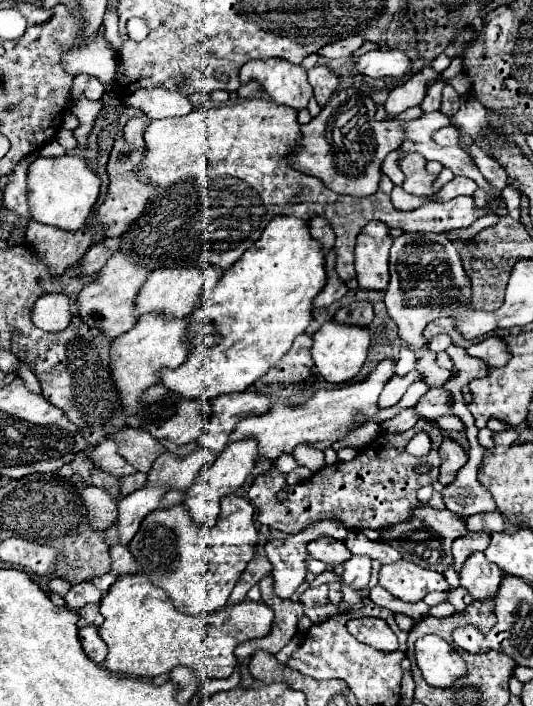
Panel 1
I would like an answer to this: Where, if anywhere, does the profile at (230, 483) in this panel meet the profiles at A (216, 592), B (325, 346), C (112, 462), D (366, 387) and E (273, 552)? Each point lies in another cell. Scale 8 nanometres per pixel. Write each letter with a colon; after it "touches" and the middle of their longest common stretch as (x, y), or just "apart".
A: touches (217, 516)
B: apart
C: apart
D: touches (248, 438)
E: apart

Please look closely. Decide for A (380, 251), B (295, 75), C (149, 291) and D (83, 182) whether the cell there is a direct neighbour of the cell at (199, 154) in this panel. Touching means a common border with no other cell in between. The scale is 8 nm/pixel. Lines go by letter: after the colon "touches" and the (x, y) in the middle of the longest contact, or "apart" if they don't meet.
A: touches (356, 239)
B: touches (284, 105)
C: touches (182, 265)
D: apart

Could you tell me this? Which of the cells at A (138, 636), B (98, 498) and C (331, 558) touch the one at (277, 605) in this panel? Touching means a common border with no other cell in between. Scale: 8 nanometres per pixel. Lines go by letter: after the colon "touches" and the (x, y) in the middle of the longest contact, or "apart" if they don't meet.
A: touches (256, 638)
B: apart
C: apart

